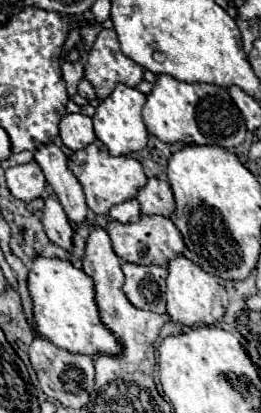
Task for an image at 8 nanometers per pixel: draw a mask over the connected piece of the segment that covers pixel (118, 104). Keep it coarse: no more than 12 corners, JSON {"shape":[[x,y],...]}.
{"shape":[[125,84],[101,100],[95,136],[111,156],[147,146],[145,94]]}

